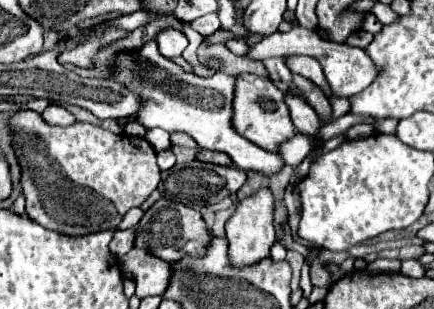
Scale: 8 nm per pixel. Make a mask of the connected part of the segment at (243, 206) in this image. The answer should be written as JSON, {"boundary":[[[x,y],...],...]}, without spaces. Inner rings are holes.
{"boundary":[[[260,188],[256,194],[240,200],[236,204],[236,212],[226,222],[226,238],[228,238],[228,244],[230,244],[230,248],[228,248],[230,262],[236,268],[256,264],[270,254],[270,246],[276,240],[276,232],[274,232],[274,196],[272,196],[270,188]]]}

